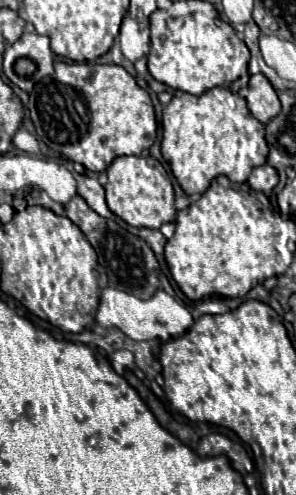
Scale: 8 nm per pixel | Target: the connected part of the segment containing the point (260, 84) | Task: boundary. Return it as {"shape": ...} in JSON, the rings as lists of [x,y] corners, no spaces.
{"shape":[[[258,73],[250,76],[246,100],[248,100],[250,112],[262,124],[270,122],[280,112],[280,100],[264,74]]]}

